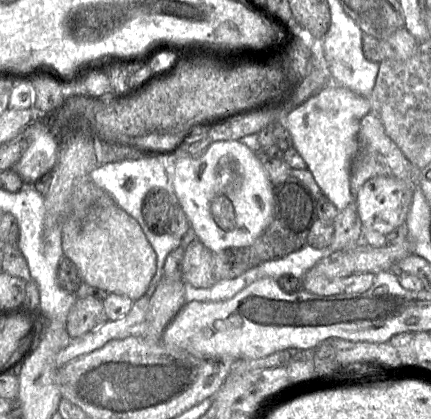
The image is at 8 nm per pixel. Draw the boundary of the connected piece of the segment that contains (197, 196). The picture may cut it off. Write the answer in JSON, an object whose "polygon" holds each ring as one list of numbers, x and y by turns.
{"polygon":[[239,140,212,143,200,156,178,156,172,185,196,234,210,251,250,247,273,219,273,184,263,165]]}

